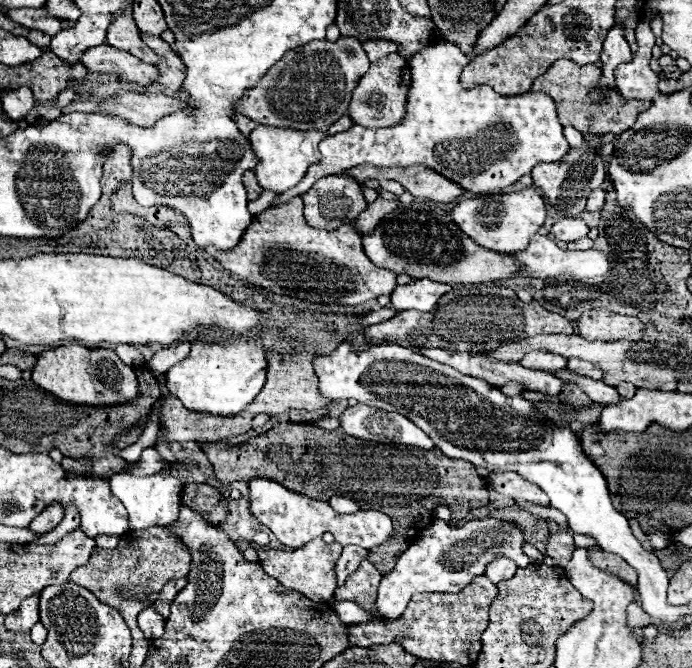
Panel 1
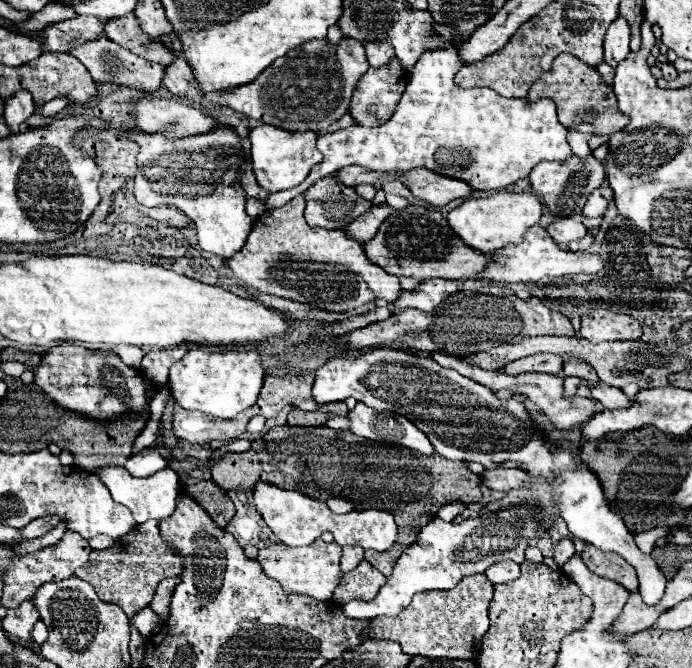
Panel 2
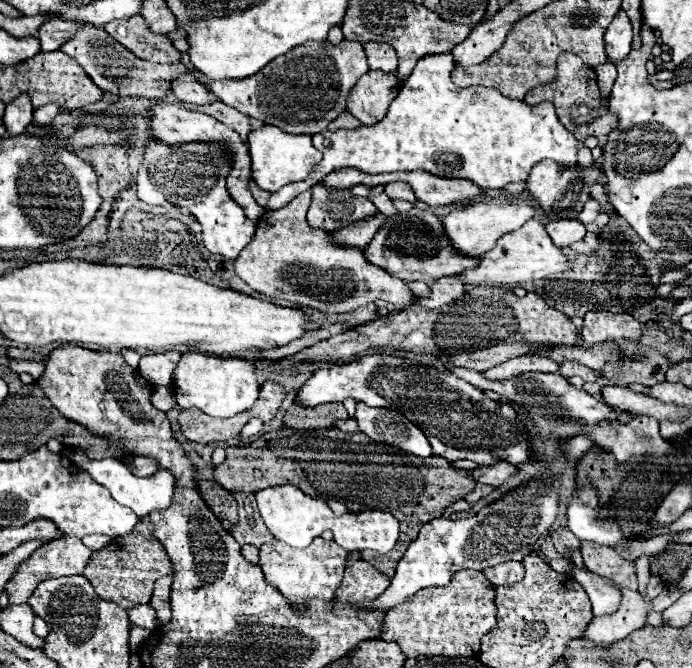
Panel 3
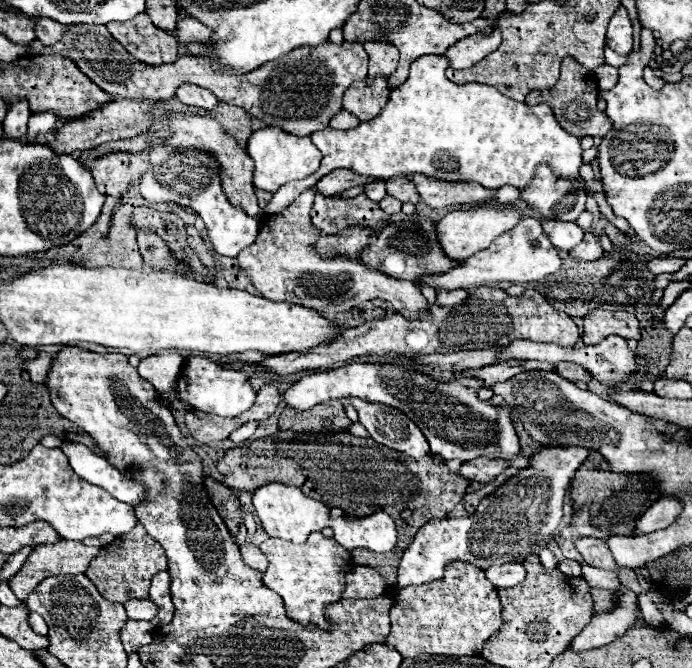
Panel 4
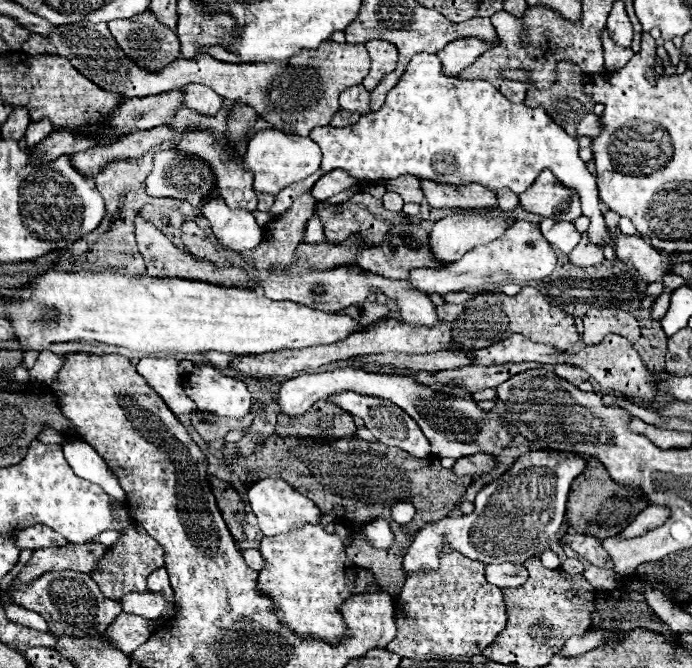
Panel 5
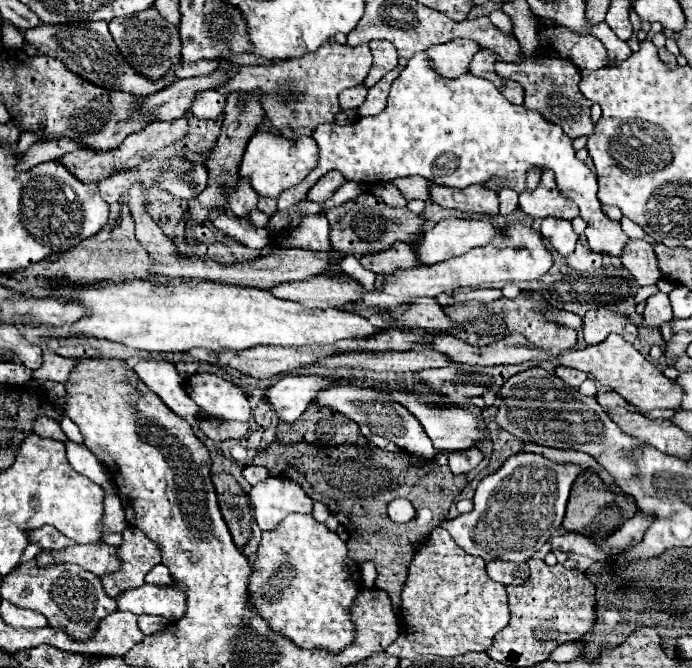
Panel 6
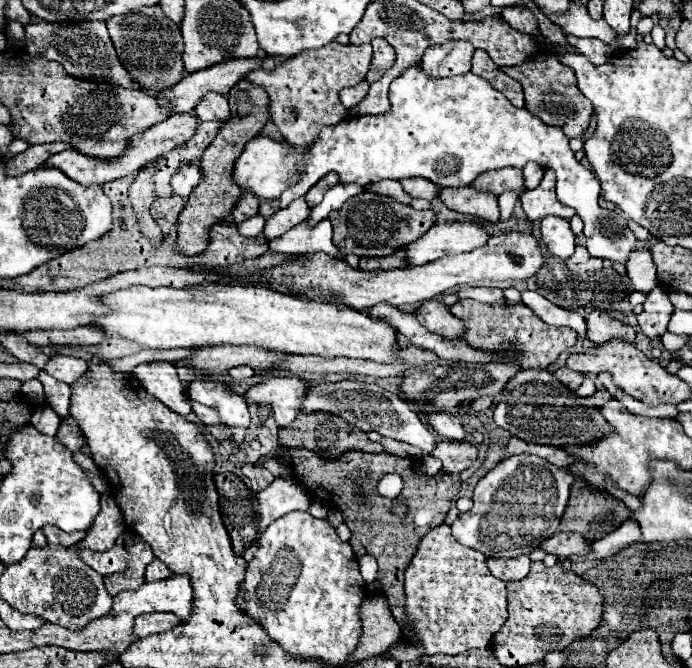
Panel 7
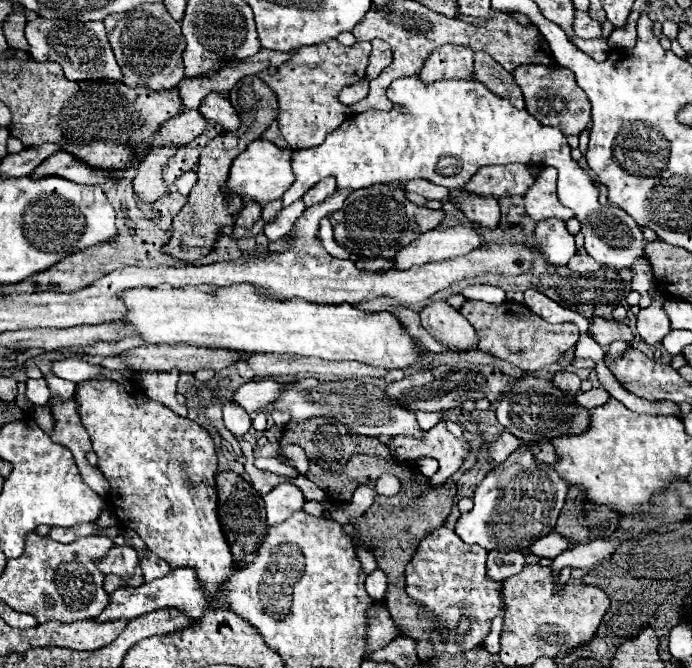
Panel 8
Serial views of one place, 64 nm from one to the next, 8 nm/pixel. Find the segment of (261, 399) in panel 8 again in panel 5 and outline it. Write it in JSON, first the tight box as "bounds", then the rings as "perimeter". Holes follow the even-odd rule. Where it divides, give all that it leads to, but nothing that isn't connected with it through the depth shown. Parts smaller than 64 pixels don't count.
{"bounds":[274,368,510,458],"perimeter":[[[344,368],[334,372],[320,372],[320,374],[306,374],[298,378],[290,378],[282,382],[278,392],[274,394],[276,404],[282,414],[286,416],[302,416],[314,402],[324,400],[326,396],[342,390],[354,390],[368,396],[382,396],[386,400],[392,400],[398,404],[404,412],[408,412],[426,438],[432,444],[432,452],[438,458],[458,458],[458,456],[472,456],[474,452],[486,452],[496,456],[504,446],[510,444],[508,428],[504,420],[494,414],[480,410],[476,402],[470,396],[464,394],[446,394],[446,392],[434,392],[426,386],[416,384],[412,378],[402,376],[384,376],[384,374],[370,374],[356,368]]]}

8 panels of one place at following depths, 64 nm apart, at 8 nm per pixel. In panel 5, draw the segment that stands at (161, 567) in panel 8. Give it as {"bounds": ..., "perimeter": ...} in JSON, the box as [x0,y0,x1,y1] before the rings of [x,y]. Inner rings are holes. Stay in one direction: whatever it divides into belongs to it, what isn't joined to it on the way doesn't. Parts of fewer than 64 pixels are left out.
{"bounds":[148,568,174,600],"perimeter":[[[158,568],[158,570],[154,570],[154,572],[148,576],[148,590],[152,590],[152,592],[162,592],[166,598],[172,600],[174,592],[172,592],[172,586],[170,586],[166,568]]]}

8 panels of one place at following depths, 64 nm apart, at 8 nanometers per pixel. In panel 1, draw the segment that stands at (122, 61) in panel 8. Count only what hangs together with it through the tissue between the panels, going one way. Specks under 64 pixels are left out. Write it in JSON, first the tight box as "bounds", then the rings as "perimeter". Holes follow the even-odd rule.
{"bounds":[106,14,160,64],"perimeter":[[[122,14],[116,20],[112,20],[112,24],[108,26],[108,32],[106,32],[106,42],[114,44],[114,48],[132,52],[134,56],[138,56],[140,60],[146,60],[150,64],[160,62],[160,56],[152,48],[148,48],[144,44],[144,40],[140,38],[140,30],[136,28],[132,14]]]}

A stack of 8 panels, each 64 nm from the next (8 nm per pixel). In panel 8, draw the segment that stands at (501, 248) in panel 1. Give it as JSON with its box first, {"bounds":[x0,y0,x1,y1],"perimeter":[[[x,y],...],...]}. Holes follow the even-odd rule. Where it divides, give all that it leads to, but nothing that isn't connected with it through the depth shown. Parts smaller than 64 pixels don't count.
{"bounds":[392,226,482,270],"perimeter":[[[438,226],[438,228],[422,234],[408,248],[398,250],[398,254],[394,256],[392,270],[408,270],[410,266],[444,262],[444,260],[450,260],[456,256],[464,256],[464,254],[476,250],[480,244],[482,244],[480,234],[474,228]]]}

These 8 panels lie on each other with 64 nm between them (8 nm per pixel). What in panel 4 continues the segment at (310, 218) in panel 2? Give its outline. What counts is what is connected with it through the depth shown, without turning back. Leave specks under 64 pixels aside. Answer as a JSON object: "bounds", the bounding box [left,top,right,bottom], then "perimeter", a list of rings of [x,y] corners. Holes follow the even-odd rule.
{"bounds":[312,194,390,234],"perimeter":[[[358,194],[356,198],[348,200],[338,196],[316,196],[312,208],[312,224],[324,234],[336,234],[352,226],[370,228],[372,234],[380,234],[382,228],[390,224],[390,216],[366,194]]]}

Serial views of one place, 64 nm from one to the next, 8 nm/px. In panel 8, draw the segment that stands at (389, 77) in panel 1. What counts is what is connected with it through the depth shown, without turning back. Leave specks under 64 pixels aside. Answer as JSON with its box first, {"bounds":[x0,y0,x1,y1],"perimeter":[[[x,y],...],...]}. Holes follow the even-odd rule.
{"bounds":[340,80,368,106],"perimeter":[[[360,80],[360,82],[354,84],[354,86],[342,88],[342,92],[340,92],[340,102],[342,102],[344,106],[352,106],[352,104],[360,102],[360,100],[366,98],[366,96],[368,96],[368,80]]]}

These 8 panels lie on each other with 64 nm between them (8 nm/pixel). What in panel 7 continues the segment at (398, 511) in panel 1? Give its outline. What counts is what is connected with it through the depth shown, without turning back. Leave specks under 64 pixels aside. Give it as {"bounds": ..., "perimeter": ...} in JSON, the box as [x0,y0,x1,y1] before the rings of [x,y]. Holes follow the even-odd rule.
{"bounds":[262,446,460,640],"perimeter":[[[280,446],[278,450],[274,450],[270,456],[262,458],[262,460],[268,460],[268,458],[278,460],[280,464],[288,466],[294,474],[294,480],[312,488],[318,498],[322,498],[330,504],[336,504],[336,506],[344,504],[348,500],[348,526],[350,526],[350,530],[356,530],[362,534],[362,540],[350,540],[352,550],[356,556],[370,554],[378,560],[378,578],[382,580],[382,590],[384,590],[384,596],[392,610],[392,616],[400,624],[404,636],[414,640],[416,632],[410,624],[410,618],[406,616],[408,612],[406,612],[406,596],[404,596],[404,570],[408,568],[422,536],[444,522],[444,518],[450,510],[450,504],[460,490],[458,474],[446,476],[444,472],[438,472],[436,476],[426,476],[420,472],[420,466],[422,466],[420,460],[400,458],[400,456],[392,456],[388,452],[382,452],[382,454],[348,452],[348,454],[340,456],[338,460],[326,462],[326,460],[314,456],[312,452]],[[384,474],[398,474],[404,480],[404,490],[400,492],[400,496],[396,500],[386,500],[376,492],[376,482]],[[394,502],[408,504],[408,512],[402,518],[392,514]]]}

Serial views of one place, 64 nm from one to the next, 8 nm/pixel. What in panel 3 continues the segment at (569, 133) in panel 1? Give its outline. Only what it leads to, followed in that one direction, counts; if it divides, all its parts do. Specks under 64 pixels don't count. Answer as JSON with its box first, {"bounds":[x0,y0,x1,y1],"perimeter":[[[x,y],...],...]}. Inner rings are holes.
{"bounds":[578,139,593,170],"perimeter":[[[578,139],[578,163],[582,170],[586,170],[593,162],[591,150],[584,146],[584,139]]]}

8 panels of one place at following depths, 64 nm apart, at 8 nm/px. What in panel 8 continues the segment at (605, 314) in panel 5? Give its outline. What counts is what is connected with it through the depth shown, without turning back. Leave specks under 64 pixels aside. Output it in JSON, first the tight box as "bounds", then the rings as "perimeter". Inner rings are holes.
{"bounds":[590,318,634,346],"perimeter":[[[594,318],[590,324],[590,336],[600,344],[600,346],[608,346],[616,340],[626,340],[632,342],[634,334],[628,326],[614,322],[614,320],[602,320],[602,318]]]}

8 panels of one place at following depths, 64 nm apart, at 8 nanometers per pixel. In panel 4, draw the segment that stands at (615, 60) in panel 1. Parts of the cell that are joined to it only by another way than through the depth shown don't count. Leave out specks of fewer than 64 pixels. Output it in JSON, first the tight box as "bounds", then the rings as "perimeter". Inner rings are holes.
{"bounds":[606,6,632,54],"perimeter":[[[618,6],[616,14],[610,18],[608,32],[606,32],[606,44],[618,54],[632,52],[632,24],[630,24],[628,12],[622,6]]]}

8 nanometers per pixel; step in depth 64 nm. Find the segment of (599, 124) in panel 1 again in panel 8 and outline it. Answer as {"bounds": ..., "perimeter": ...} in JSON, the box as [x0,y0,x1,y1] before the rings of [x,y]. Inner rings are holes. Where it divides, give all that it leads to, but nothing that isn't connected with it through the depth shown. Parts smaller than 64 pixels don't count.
{"bounds":[512,64,590,136],"perimeter":[[[526,64],[518,66],[512,74],[516,78],[516,84],[524,92],[526,110],[536,120],[540,120],[544,126],[560,128],[566,136],[586,130],[586,126],[590,124],[590,102],[582,88],[578,88],[578,84],[574,82],[574,74],[570,70],[564,70],[560,66],[546,68],[538,64]]]}

